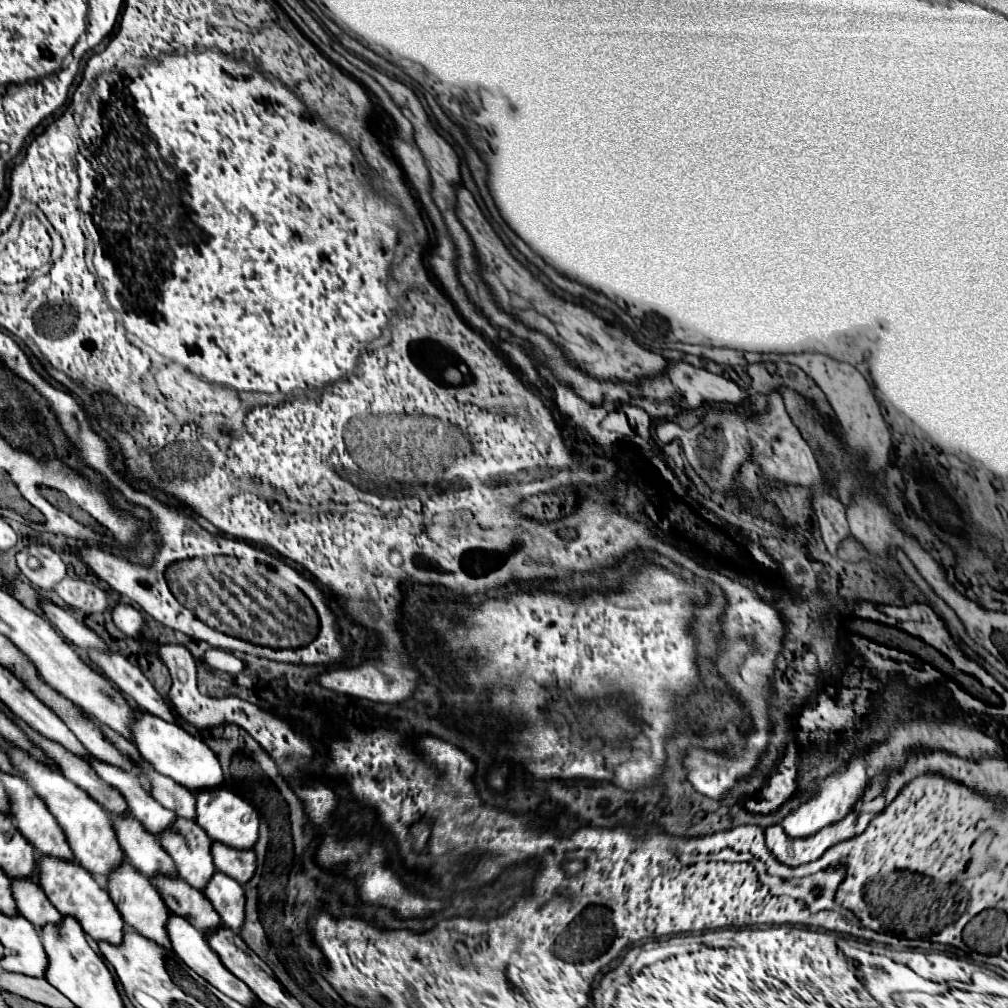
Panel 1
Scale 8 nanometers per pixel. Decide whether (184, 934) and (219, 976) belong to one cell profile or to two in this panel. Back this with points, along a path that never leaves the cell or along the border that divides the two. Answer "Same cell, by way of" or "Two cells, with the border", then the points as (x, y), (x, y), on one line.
Same cell, by way of (206, 963)

